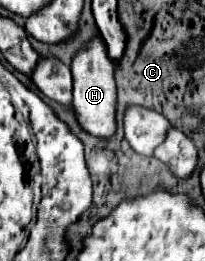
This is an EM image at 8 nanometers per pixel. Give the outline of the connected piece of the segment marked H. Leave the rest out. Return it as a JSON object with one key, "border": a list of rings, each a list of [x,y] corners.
{"border":[[[94,37],[92,43],[80,51],[72,61],[74,77],[74,101],[72,109],[78,125],[100,139],[108,139],[116,133],[116,83],[114,83],[114,63],[106,55],[106,45],[102,37]]]}

